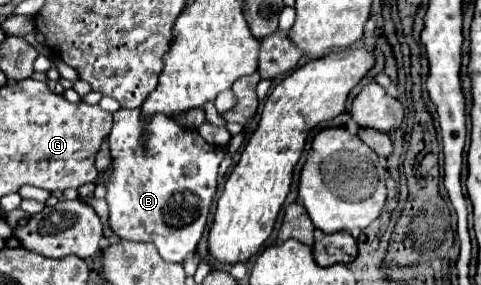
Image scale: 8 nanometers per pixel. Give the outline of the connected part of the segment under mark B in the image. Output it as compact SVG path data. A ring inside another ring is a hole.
M119 109L113 113L109 147L115 165L111 181L107 183L105 201L109 205L109 223L113 231L125 241L153 243L165 261L183 263L187 255L195 253L205 231L209 207L217 191L217 167L223 159L225 147L209 145L201 139L197 129L181 127L167 115L155 115L151 121L143 121L141 109Z

